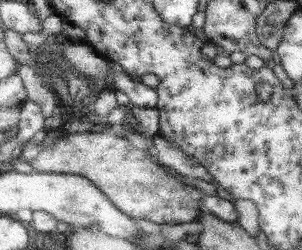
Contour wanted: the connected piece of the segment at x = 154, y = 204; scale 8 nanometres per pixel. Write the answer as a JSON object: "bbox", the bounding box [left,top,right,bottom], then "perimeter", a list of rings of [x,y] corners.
{"bbox":[29,133,203,226],"perimeter":[[[71,133],[60,138],[53,146],[48,146],[29,161],[32,168],[39,173],[59,173],[66,175],[81,175],[90,180],[107,197],[107,200],[123,214],[129,218],[139,218],[149,220],[153,224],[162,226],[163,224],[181,224],[183,222],[193,222],[198,214],[203,211],[199,206],[200,198],[189,198],[183,192],[183,185],[177,182],[173,175],[165,172],[164,168],[155,166],[149,156],[141,149],[133,148],[127,140],[114,134],[106,133]]]}

